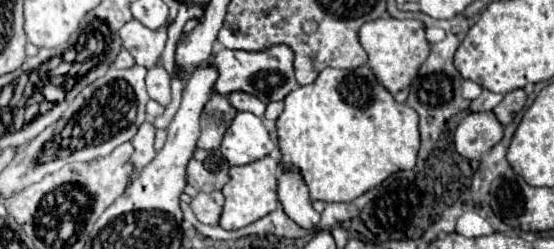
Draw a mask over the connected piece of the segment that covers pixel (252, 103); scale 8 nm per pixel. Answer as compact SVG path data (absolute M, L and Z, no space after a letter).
M231 93L229 99L237 111L251 111L257 117L263 117L263 113L265 113L265 103L261 103L257 97L253 97L249 93Z

